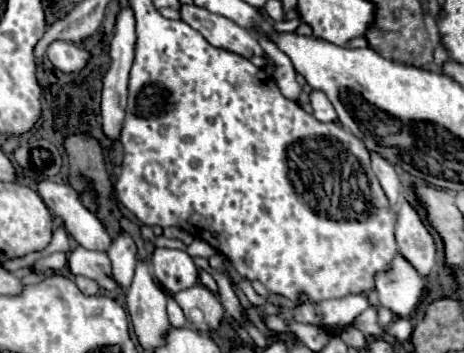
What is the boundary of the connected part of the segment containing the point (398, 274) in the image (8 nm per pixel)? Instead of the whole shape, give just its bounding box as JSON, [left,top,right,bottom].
[375,253,425,317]

